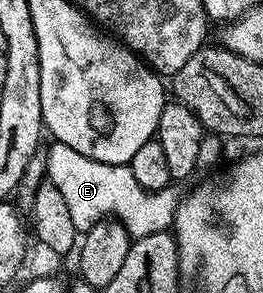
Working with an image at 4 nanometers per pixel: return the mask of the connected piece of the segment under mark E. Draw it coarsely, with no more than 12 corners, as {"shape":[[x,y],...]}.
{"shape":[[64,143],[45,151],[73,225],[123,223],[132,240],[168,230],[181,198],[152,193],[126,163]]}

